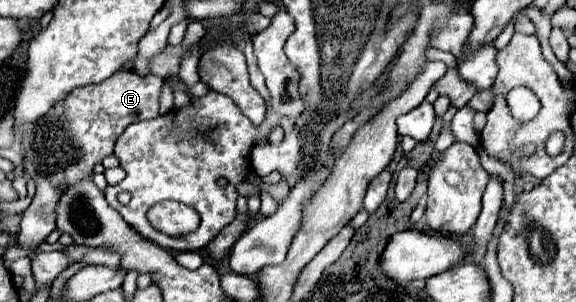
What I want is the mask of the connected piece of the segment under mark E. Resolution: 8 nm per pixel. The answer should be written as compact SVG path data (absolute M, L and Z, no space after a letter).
M122 69L98 85L76 87L42 119L22 127L20 145L24 153L24 171L36 181L36 195L24 211L18 233L20 245L30 251L28 257L38 253L38 245L56 229L54 213L62 193L70 185L94 175L94 165L114 153L118 137L130 123L158 117L158 95L162 83L164 79L156 75L142 77L136 71Z

